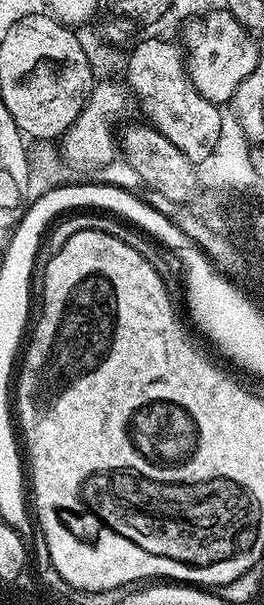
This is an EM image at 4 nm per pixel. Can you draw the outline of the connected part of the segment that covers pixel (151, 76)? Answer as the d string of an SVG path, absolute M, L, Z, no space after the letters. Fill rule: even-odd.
M160 35L139 39L133 53L130 56L128 53L123 76L129 79L128 91L132 99L133 96L137 99L147 123L159 130L159 134L163 134L163 138L168 138L174 146L179 146L187 158L202 160L217 151L215 142L219 142L223 125L222 109L195 90L185 75L182 49L163 39Z

